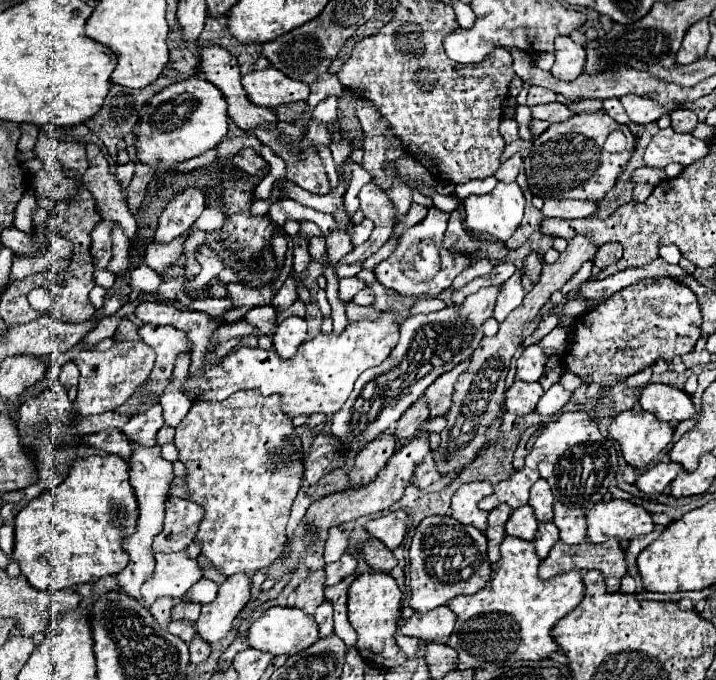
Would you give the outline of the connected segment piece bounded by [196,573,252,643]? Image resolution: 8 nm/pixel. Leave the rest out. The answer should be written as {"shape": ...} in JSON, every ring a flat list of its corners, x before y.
{"shape":[[248,573,230,575,218,591,218,597,212,603,202,605,202,613,196,621,198,635,208,643,220,641,232,627,232,621,238,617,242,607,250,601,252,577]]}

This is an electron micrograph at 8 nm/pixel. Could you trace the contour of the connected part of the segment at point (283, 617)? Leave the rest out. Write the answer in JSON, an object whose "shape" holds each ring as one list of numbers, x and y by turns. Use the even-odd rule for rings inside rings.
{"shape":[[270,607,248,629,248,645,272,655,296,653,316,639,316,621,294,607]]}

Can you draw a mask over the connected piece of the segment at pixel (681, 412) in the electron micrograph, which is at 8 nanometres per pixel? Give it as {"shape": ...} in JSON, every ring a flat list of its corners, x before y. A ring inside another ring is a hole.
{"shape":[[650,383,642,389,638,403,644,411,654,413,660,421,684,421,690,419,696,411,692,399,672,385,664,383]]}

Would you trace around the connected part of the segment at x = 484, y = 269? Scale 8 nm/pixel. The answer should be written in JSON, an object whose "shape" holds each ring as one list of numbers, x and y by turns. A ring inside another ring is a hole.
{"shape":[[478,259,478,261,474,261,468,269,464,269,464,273,460,273,458,277,456,277,456,281,454,281,454,289,460,289,462,285,466,285,466,283,470,283,474,277,480,277,480,275,486,275,486,273,490,273,492,271,492,261,488,261,488,259]]}

